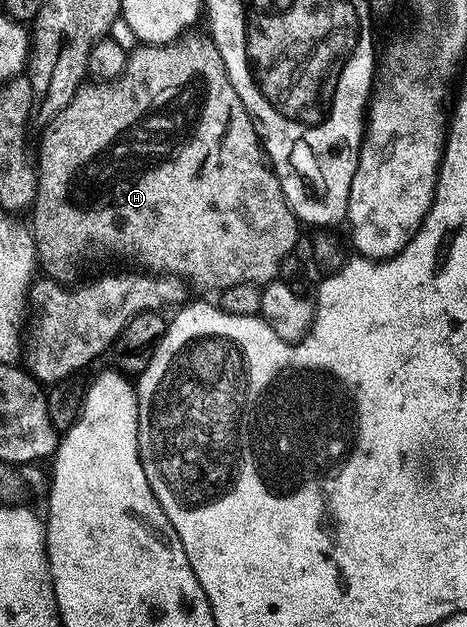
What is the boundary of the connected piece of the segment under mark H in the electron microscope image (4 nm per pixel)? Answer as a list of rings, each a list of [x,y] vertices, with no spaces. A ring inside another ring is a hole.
[[[185,34],[176,40],[171,40],[168,44],[146,44],[141,43],[128,53],[128,61],[126,62],[126,70],[117,78],[117,80],[105,80],[103,82],[85,82],[80,85],[80,89],[74,94],[74,98],[70,103],[63,105],[55,116],[47,121],[48,129],[44,132],[44,137],[40,140],[40,168],[36,172],[36,199],[32,201],[30,215],[32,215],[32,224],[30,223],[30,231],[32,241],[36,247],[36,258],[39,267],[42,269],[43,275],[49,280],[56,281],[57,284],[65,286],[71,285],[72,279],[76,276],[76,264],[83,262],[87,256],[92,256],[96,252],[96,244],[104,244],[104,248],[108,252],[113,252],[116,256],[125,256],[128,260],[133,260],[136,264],[141,264],[141,269],[147,270],[152,274],[163,274],[165,277],[173,277],[183,282],[189,288],[197,288],[197,293],[208,294],[204,292],[212,292],[218,294],[222,289],[230,286],[238,286],[239,284],[259,284],[261,286],[277,279],[278,268],[282,263],[282,258],[290,255],[295,250],[295,242],[302,235],[301,225],[298,223],[292,208],[286,202],[286,198],[282,194],[282,186],[278,182],[276,173],[272,171],[267,159],[266,153],[261,145],[260,136],[256,133],[256,127],[252,125],[250,114],[246,110],[246,106],[242,106],[242,98],[238,98],[238,90],[234,90],[234,86],[230,82],[230,78],[226,74],[226,66],[222,62],[222,54],[218,54],[218,46],[213,42],[211,35],[191,36]]]

